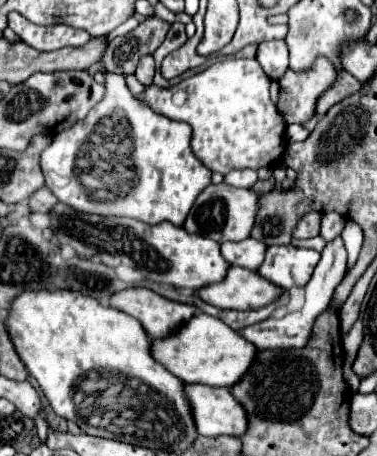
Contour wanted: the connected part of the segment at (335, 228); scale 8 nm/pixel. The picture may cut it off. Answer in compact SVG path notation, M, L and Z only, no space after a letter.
M325 213L323 221L321 221L321 237L325 241L331 241L331 239L339 237L343 233L343 229L345 229L345 223L347 223L347 219L343 219L343 215Z

